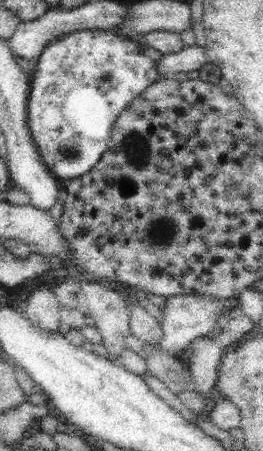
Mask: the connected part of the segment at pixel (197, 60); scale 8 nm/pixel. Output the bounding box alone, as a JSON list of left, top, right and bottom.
[157,45,208,78]

